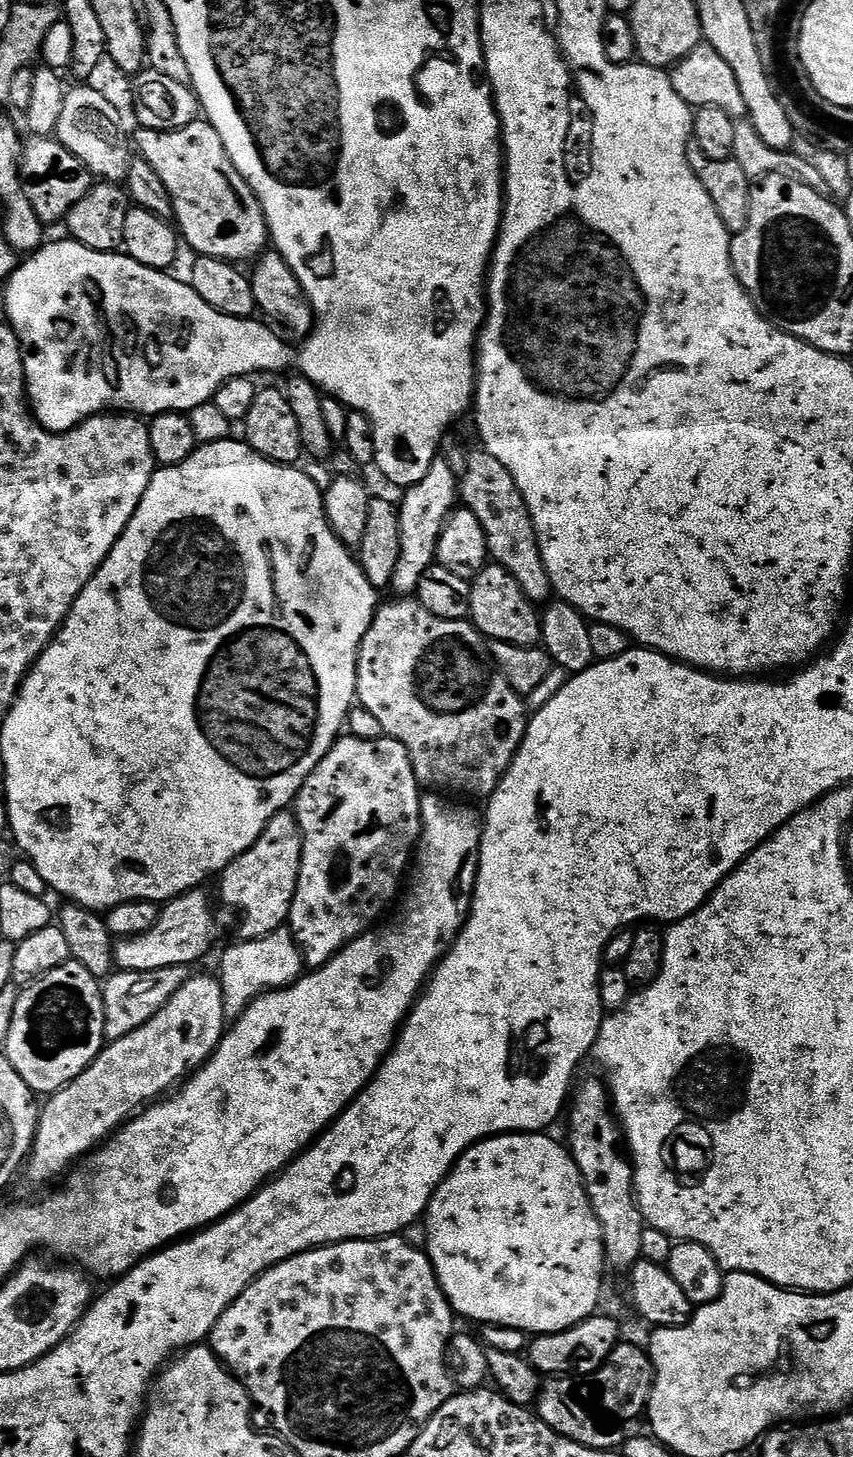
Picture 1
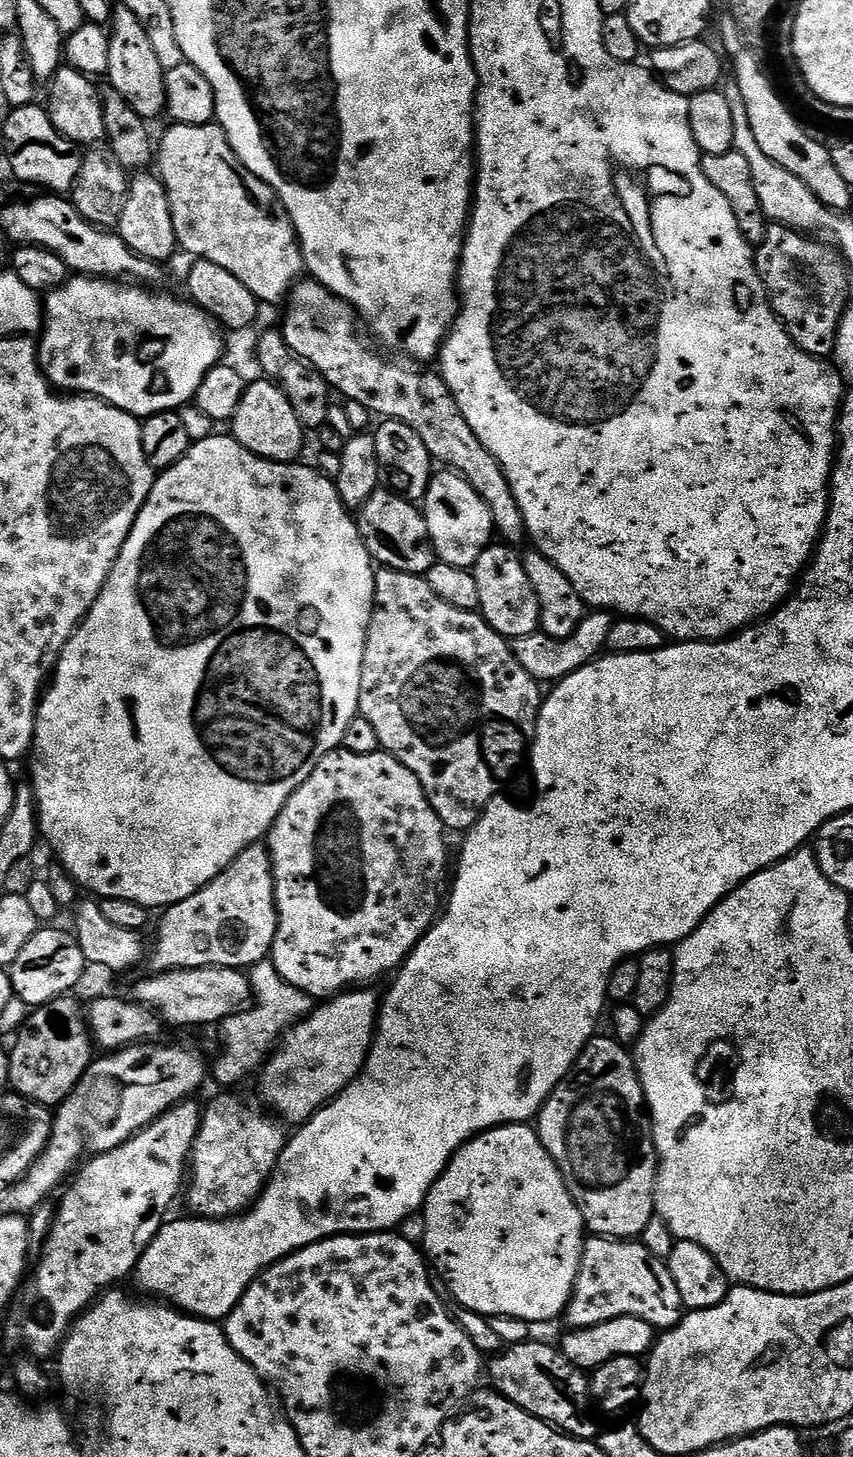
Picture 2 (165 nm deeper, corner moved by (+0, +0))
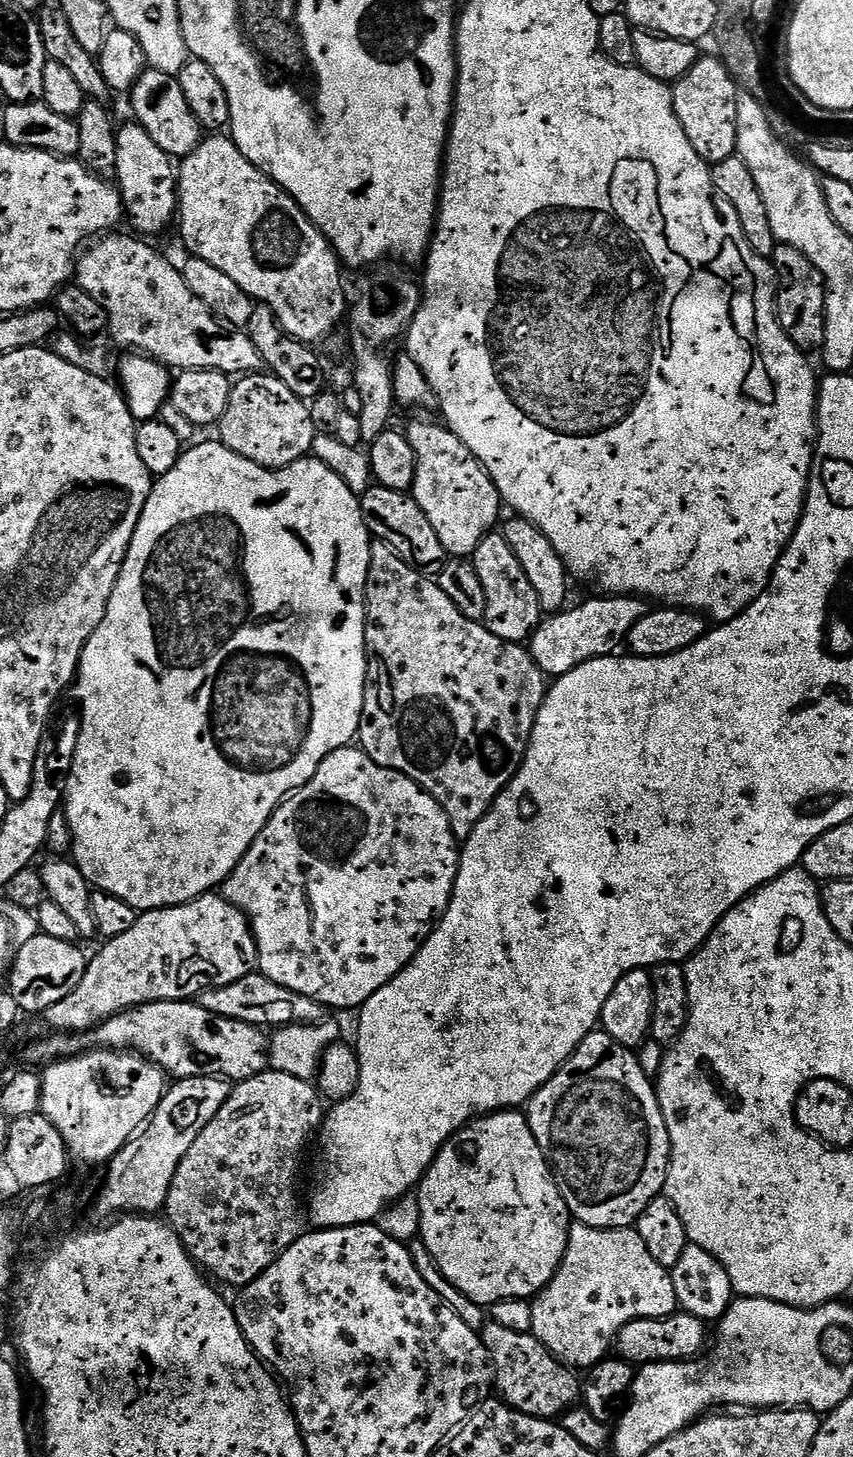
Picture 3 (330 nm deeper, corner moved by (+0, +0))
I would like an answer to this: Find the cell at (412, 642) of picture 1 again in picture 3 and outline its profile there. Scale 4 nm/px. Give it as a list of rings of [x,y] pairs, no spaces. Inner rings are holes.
[[[373,539],[370,554],[370,570],[364,591],[366,601],[366,623],[364,626],[364,645],[368,647],[368,685],[364,688],[364,713],[360,719],[358,744],[367,756],[378,766],[394,770],[406,778],[410,778],[422,790],[429,792],[439,802],[442,810],[448,815],[452,833],[457,841],[470,838],[474,826],[482,822],[482,818],[492,808],[492,803],[500,797],[500,791],[516,777],[516,772],[524,765],[524,756],[528,753],[528,745],[532,742],[532,731],[538,718],[538,710],[544,705],[546,695],[546,677],[544,671],[534,662],[524,644],[508,644],[498,638],[481,621],[466,618],[446,594],[442,594],[439,583],[433,577],[423,576],[416,568],[400,557],[394,549],[388,547],[385,540]]]

